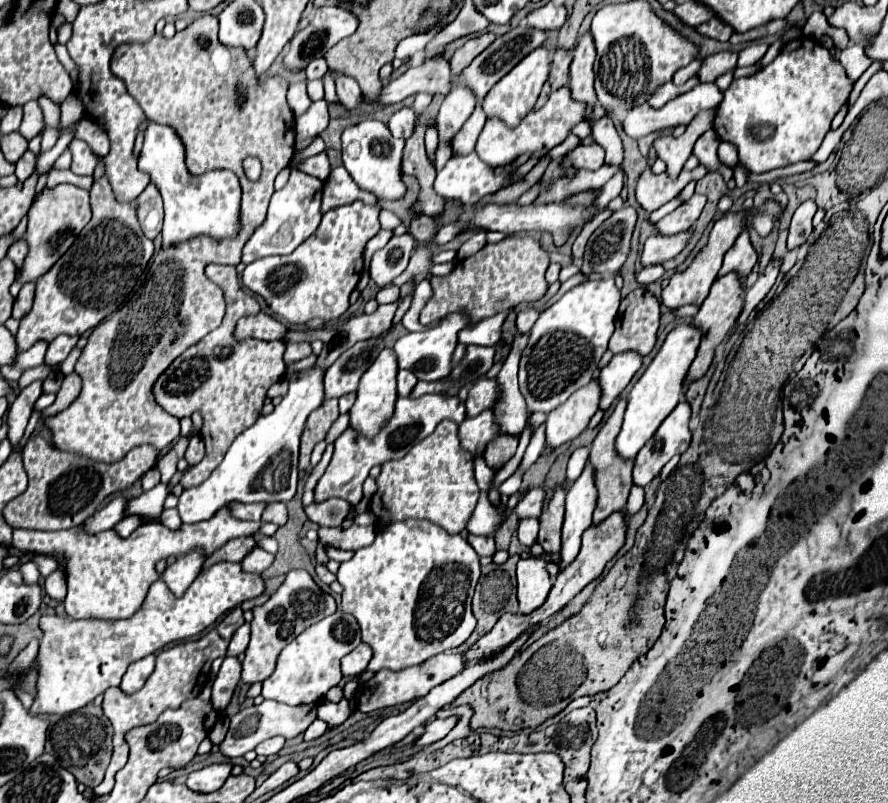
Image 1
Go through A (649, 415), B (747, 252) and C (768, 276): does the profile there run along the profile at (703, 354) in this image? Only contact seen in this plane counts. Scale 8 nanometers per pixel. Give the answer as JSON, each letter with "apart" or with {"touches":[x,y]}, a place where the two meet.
{"A":{"touches":[696,350]},"B":{"touches":[732,271]},"C":{"touches":[740,312]}}

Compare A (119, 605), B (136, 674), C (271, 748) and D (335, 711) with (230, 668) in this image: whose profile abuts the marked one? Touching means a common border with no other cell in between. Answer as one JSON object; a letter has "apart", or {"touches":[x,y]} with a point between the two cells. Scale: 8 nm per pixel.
{"A":"apart","B":"apart","C":"apart","D":"apart"}

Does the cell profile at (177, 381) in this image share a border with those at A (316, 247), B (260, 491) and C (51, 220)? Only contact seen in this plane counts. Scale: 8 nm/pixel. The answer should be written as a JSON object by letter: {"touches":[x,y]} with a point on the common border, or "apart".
{"A":{"touches":[245,287]},"B":{"touches":[224,455]},"C":"apart"}

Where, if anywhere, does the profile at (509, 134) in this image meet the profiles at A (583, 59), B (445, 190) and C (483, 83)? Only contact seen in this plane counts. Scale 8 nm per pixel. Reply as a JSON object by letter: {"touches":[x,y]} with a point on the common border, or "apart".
{"A":{"touches":[573,99]},"B":{"touches":[482,160]},"C":"apart"}

